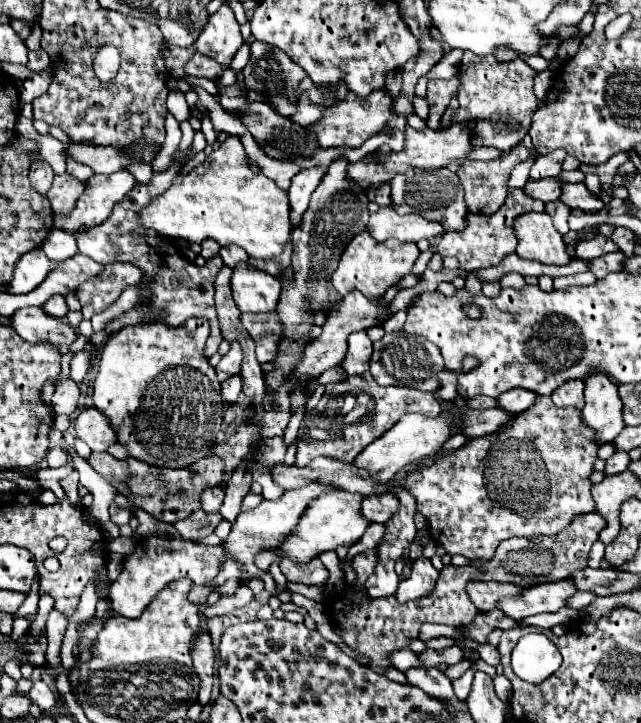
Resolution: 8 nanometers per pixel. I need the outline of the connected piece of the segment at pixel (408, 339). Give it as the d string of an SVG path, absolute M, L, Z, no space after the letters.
M384 334L382 340L374 342L374 352L370 358L370 374L380 386L408 386L418 390L434 392L438 388L438 372L444 370L442 354L438 346L428 342L418 334Z

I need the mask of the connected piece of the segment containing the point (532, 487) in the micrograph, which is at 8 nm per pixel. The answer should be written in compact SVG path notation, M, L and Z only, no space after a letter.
M540 396L536 402L534 402L534 406L530 406L528 410L524 410L518 418L514 418L514 420L510 420L510 424L508 426L504 426L502 428L504 430L504 434L500 436L500 438L504 438L504 440L500 440L498 438L498 432L496 434L492 434L492 436L482 436L482 438L472 438L472 440L468 440L462 448L458 448L458 450L454 450L454 452L450 452L450 454L446 454L444 458L440 458L440 460L436 460L434 464L430 464L430 466L426 466L426 468L422 468L422 470L418 470L418 472L414 472L414 474L410 474L408 478L406 478L406 488L402 488L396 496L398 496L398 500L400 500L400 510L386 522L386 536L382 538L382 542L378 542L378 566L376 566L376 570L374 570L374 574L366 580L366 590L368 590L368 594L374 598L374 596L380 596L380 598L384 598L384 596L392 596L394 594L394 590L398 588L398 582L400 580L396 580L396 572L394 572L394 562L396 560L400 560L408 550L410 550L410 540L414 540L414 534L416 534L416 526L414 526L414 506L416 506L416 502L418 502L418 512L426 518L426 522L428 522L428 530L430 530L430 536L432 536L432 540L436 542L436 544L440 544L450 556L454 556L454 554L462 554L462 556L466 556L466 558L472 558L472 560L490 560L492 556L494 556L494 550L496 550L496 546L498 546L498 542L500 540L504 540L504 538L510 538L510 536L526 536L526 538L530 538L530 536L536 536L536 534L558 534L560 530L564 530L570 522L572 522L572 518L576 516L576 514L584 514L584 512L592 512L594 510L594 500L592 500L592 496L590 496L590 486L592 486L592 482L590 482L590 474L594 472L594 462L598 460L598 442L594 442L594 430L590 430L582 420L580 420L580 414L578 414L578 410L574 410L574 408L558 408L558 406L554 406L554 402L550 400L550 396Z

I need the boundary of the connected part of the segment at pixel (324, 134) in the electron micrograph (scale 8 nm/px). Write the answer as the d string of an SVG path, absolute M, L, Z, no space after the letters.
M385 89L374 90L366 98L358 98L358 94L352 94L352 90L348 90L346 100L330 106L326 110L326 116L322 116L322 120L318 124L310 126L310 130L316 132L316 142L320 144L320 148L330 148L330 146L358 148L358 146L362 146L364 140L381 132L384 126L405 132L407 121L392 120L392 116L388 112L390 104L392 104L392 100Z

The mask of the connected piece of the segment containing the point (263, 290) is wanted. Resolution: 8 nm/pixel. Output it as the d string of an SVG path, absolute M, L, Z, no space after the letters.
M240 262L234 266L232 292L242 312L270 312L278 306L282 284L278 278L256 270L248 262Z

